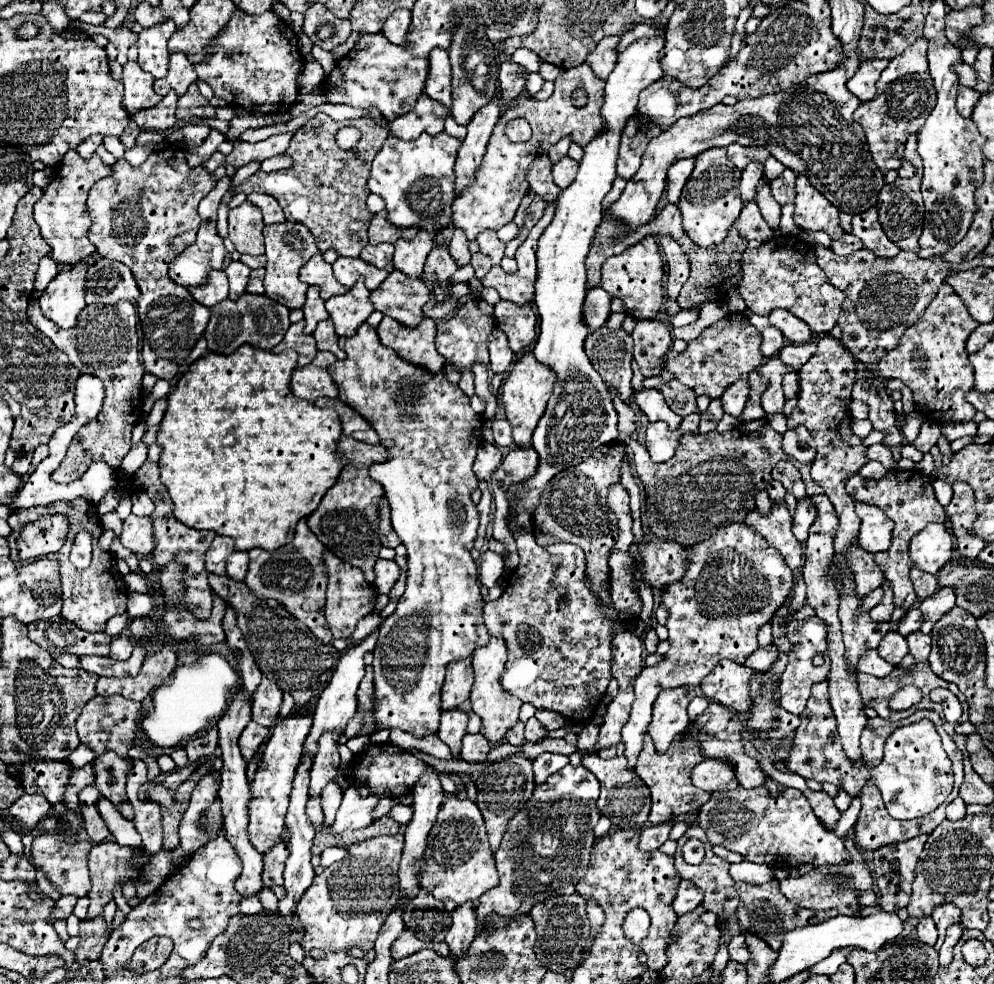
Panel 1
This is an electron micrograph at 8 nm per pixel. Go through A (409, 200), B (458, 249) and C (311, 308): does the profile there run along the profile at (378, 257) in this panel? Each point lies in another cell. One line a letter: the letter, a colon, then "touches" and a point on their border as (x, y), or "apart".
A: apart
B: apart
C: apart

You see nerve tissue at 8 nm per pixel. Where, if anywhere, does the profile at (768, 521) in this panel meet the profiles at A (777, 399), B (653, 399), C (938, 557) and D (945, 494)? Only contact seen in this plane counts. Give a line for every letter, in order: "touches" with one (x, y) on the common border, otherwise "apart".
A: apart
B: apart
C: apart
D: apart

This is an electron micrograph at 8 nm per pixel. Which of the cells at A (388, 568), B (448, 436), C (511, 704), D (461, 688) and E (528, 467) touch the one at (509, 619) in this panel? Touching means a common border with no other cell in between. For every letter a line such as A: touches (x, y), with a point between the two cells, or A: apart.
A: apart
B: touches (484, 621)
C: touches (504, 669)
D: apart
E: touches (517, 552)

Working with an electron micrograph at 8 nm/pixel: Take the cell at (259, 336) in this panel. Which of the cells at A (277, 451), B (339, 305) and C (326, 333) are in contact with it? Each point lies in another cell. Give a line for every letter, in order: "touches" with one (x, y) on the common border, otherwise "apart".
A: touches (239, 348)
B: apart
C: apart

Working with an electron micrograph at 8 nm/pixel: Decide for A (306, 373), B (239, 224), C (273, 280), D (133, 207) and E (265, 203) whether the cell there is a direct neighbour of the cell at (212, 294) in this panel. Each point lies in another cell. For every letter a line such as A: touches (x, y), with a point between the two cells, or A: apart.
A: apart
B: apart
C: apart
D: touches (197, 300)
E: apart

